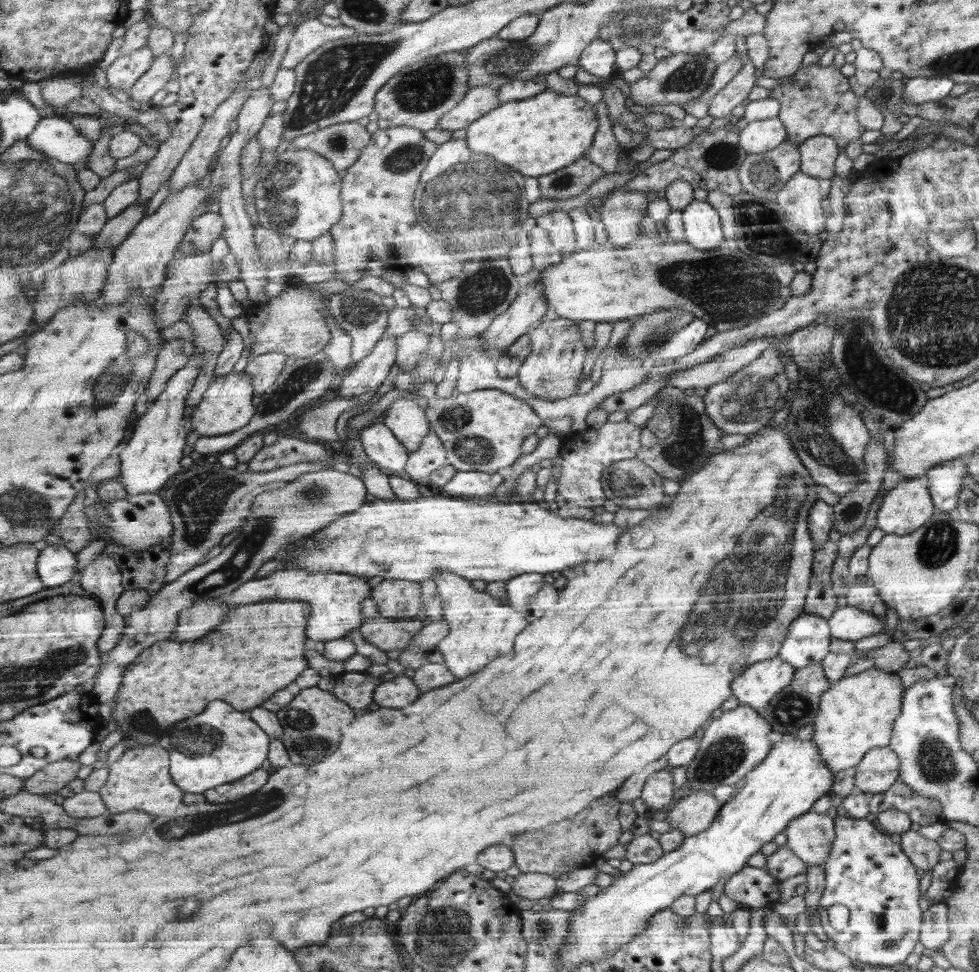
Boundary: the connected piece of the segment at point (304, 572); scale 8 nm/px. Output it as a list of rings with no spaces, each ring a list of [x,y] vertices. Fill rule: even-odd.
[[[286,568],[283,571],[276,571],[274,574],[266,578],[253,578],[244,584],[241,584],[236,591],[232,591],[229,595],[222,597],[222,602],[226,606],[242,606],[242,604],[252,604],[261,601],[275,601],[276,598],[282,600],[299,600],[306,601],[311,604],[311,616],[307,623],[306,636],[310,644],[317,641],[329,641],[341,639],[355,628],[360,628],[364,622],[362,614],[362,602],[364,598],[371,596],[372,587],[368,584],[366,577],[357,577],[350,573],[341,572],[308,572],[308,569]]]

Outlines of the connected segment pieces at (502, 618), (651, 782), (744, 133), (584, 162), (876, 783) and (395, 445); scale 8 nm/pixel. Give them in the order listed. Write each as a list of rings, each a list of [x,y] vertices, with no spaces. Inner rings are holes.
[[[442,571],[433,576],[437,591],[443,604],[443,618],[449,622],[449,633],[434,647],[444,656],[444,662],[450,664],[450,672],[458,678],[466,678],[490,660],[510,654],[514,638],[522,632],[528,622],[522,614],[510,606],[498,602],[486,591],[479,592],[472,587],[471,581],[462,578],[458,573]]]
[[[664,769],[651,774],[646,779],[639,797],[650,809],[659,812],[661,808],[672,802],[672,796],[674,796],[674,780],[670,771]]]
[[[777,116],[755,120],[738,130],[739,143],[748,154],[770,151],[786,141],[786,131]]]
[[[584,154],[577,162],[570,164],[570,168],[537,177],[541,199],[568,200],[582,194],[606,173],[601,165],[594,164]]]
[[[889,746],[874,747],[855,767],[855,785],[863,793],[886,792],[900,778],[901,759]]]
[[[382,420],[358,433],[366,456],[388,473],[400,474],[407,464],[408,453]]]

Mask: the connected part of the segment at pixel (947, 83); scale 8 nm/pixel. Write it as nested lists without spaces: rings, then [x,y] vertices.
[[[948,77],[905,79],[903,100],[910,104],[937,101],[949,96],[955,82]]]

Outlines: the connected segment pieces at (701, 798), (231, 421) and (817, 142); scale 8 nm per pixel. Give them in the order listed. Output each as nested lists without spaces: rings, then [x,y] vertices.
[[[702,790],[684,796],[674,808],[660,817],[666,820],[672,829],[691,837],[712,826],[720,814],[721,807],[717,797]]]
[[[245,371],[232,372],[226,376],[215,377],[208,385],[202,401],[192,408],[190,414],[191,430],[196,430],[201,436],[226,435],[241,430],[254,417],[252,406],[252,383],[250,375]]]
[[[818,135],[798,144],[801,156],[800,171],[808,176],[834,177],[834,160],[840,154],[833,136]]]

